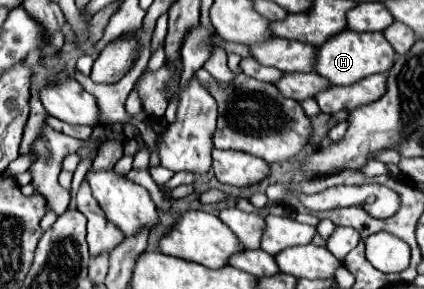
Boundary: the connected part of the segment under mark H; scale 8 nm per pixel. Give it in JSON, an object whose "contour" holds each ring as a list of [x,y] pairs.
{"contour":[[[342,31],[340,35],[334,35],[318,49],[316,67],[314,71],[322,77],[326,77],[332,85],[352,85],[362,81],[368,75],[386,73],[394,65],[396,51],[386,41],[382,33],[356,33],[356,31]]]}

